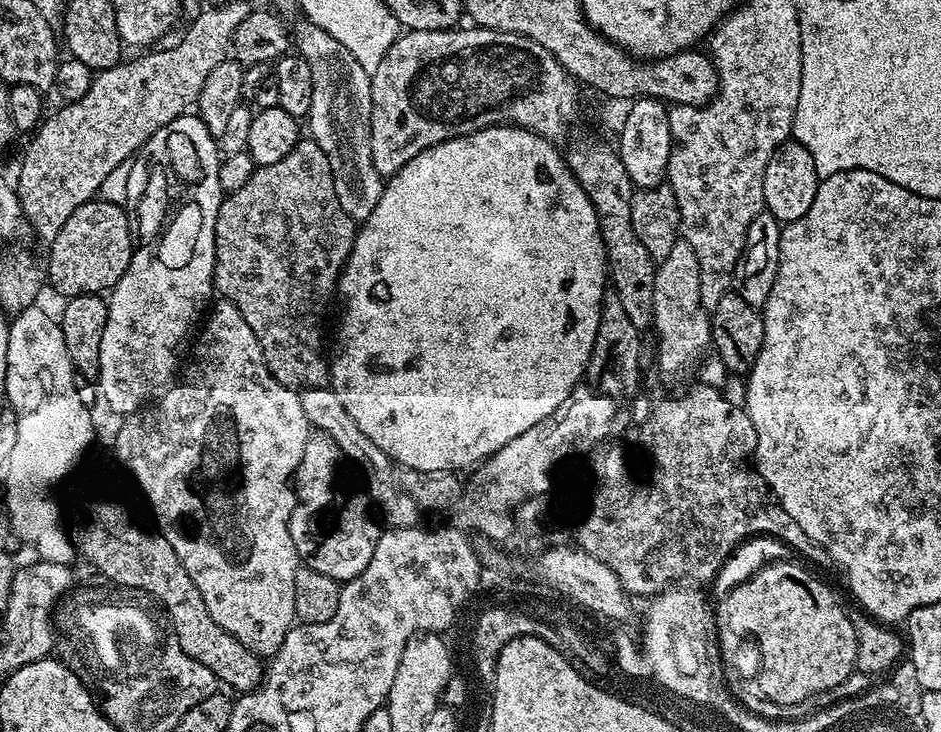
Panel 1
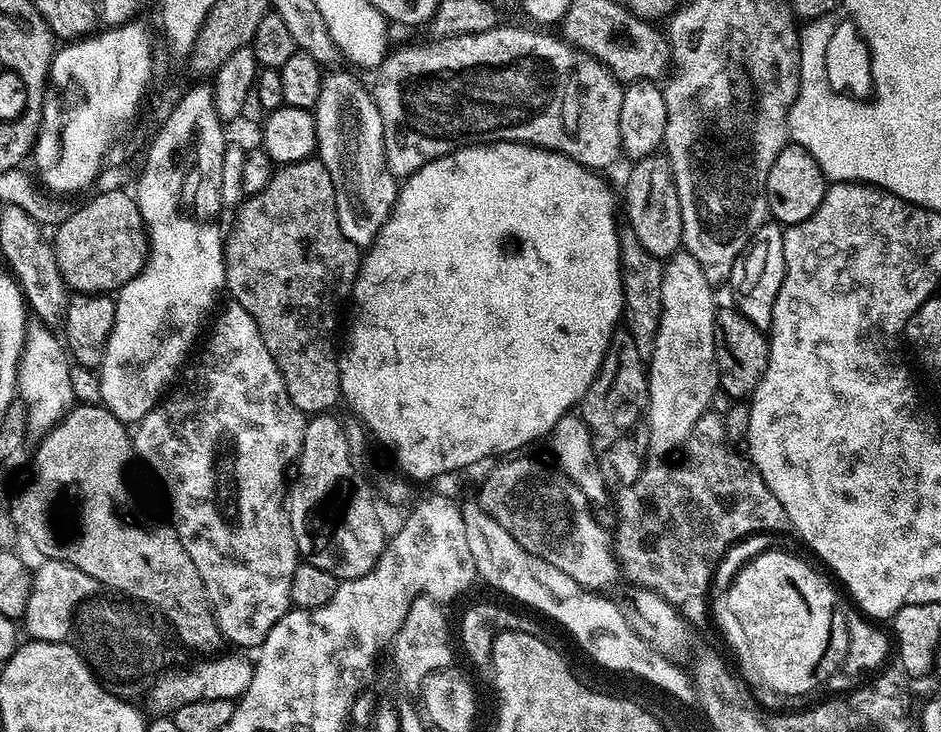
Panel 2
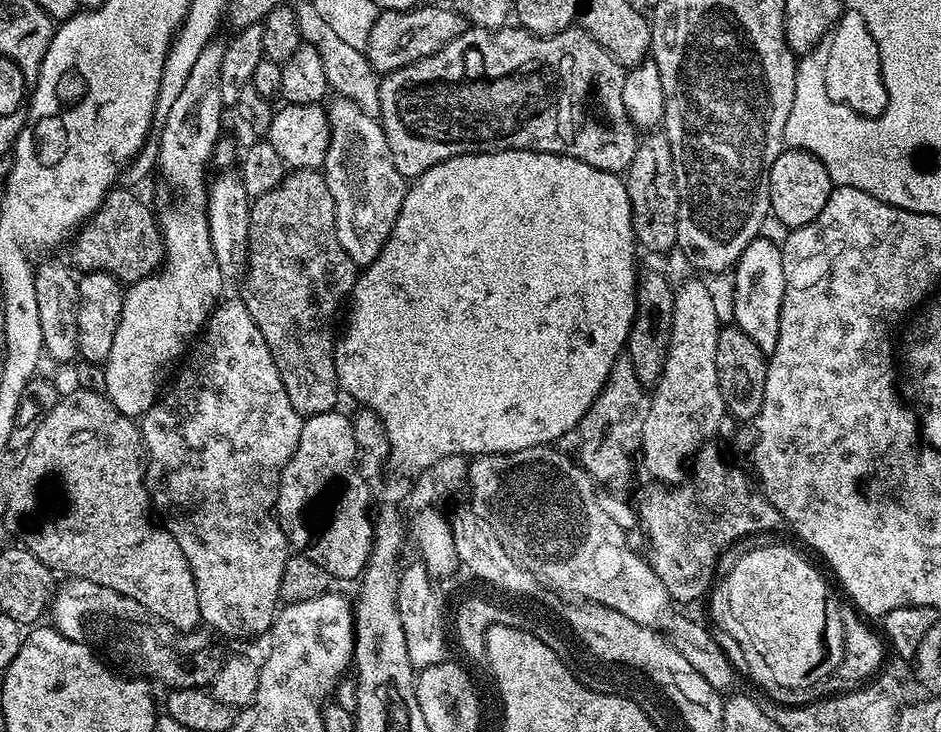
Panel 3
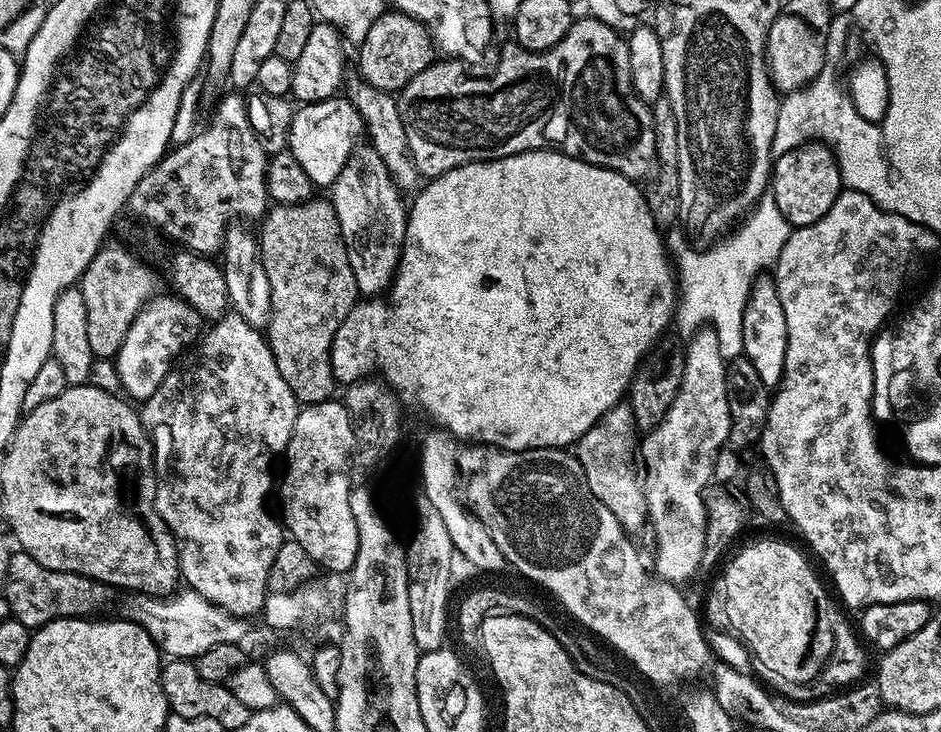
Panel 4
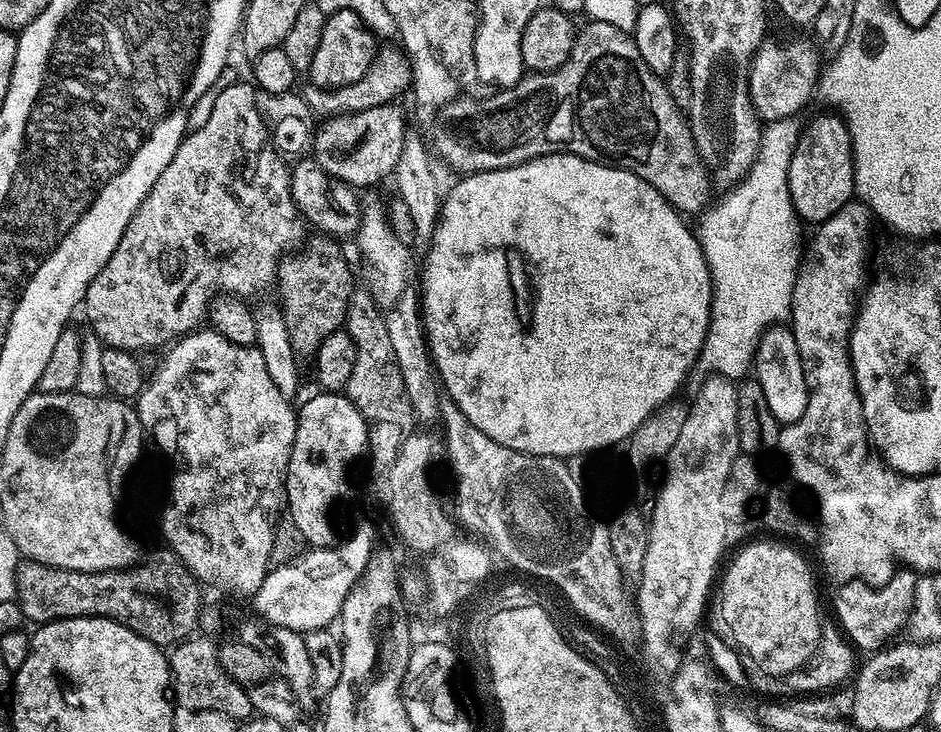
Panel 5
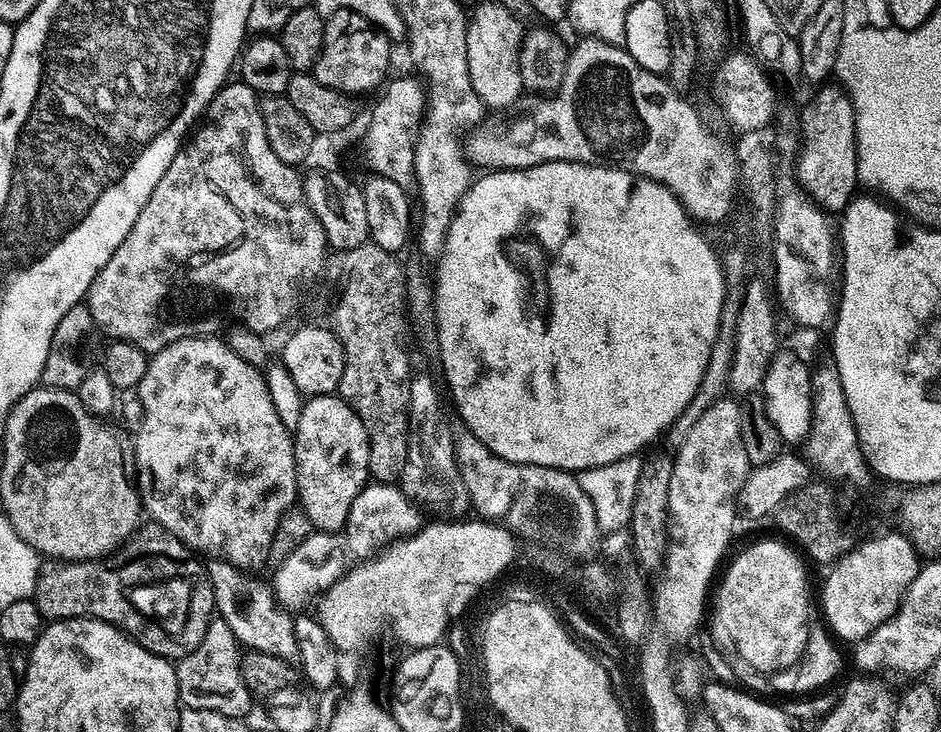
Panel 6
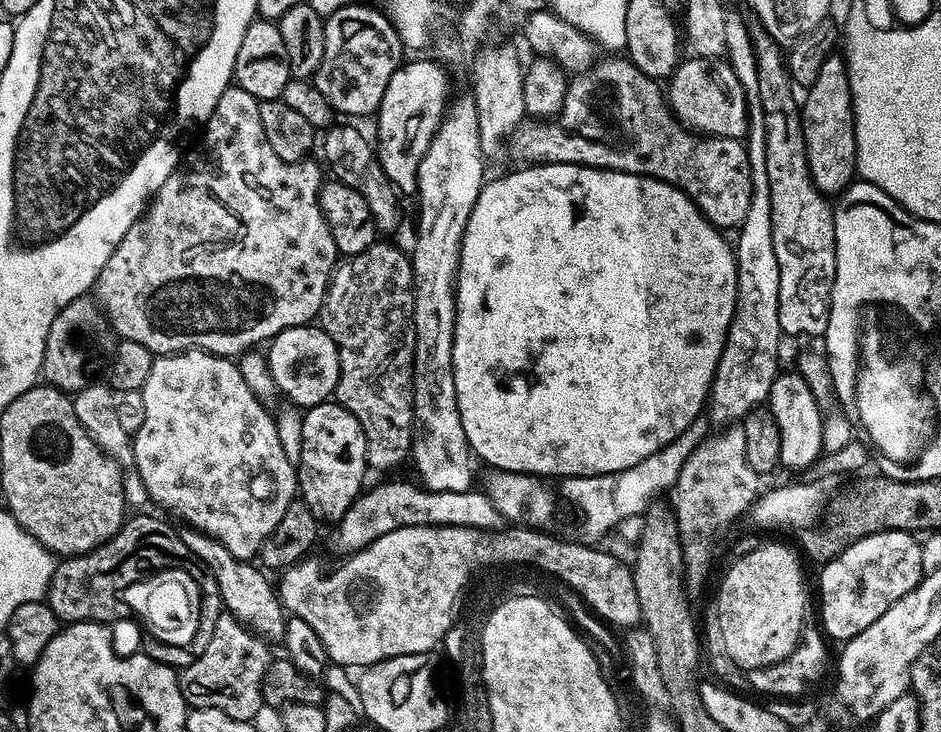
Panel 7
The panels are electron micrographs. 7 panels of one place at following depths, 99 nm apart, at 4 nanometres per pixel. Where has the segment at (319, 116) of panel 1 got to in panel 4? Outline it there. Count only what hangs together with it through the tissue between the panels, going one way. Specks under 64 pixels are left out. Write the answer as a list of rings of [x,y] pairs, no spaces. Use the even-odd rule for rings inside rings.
[[[371,146],[357,147],[346,162],[346,166],[342,166],[338,178],[330,185],[330,199],[338,214],[340,233],[346,246],[347,258],[350,261],[351,270],[354,271],[356,289],[361,295],[378,296],[391,287],[400,262],[404,235],[408,225],[409,209],[406,207],[406,200],[404,204],[402,197],[404,196],[395,181],[392,180],[392,174],[387,169],[386,162]]]

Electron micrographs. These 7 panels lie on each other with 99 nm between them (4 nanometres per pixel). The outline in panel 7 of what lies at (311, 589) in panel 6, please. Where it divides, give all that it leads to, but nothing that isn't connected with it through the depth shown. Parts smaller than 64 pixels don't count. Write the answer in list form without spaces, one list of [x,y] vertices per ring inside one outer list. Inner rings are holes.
[[[392,480],[389,484],[380,484],[377,488],[369,487],[361,491],[350,506],[350,510],[346,510],[346,514],[338,522],[337,528],[340,529],[336,532],[337,550],[344,552],[343,554],[360,552],[373,540],[382,537],[388,531],[394,531],[399,525],[458,526],[485,530],[496,530],[501,527],[502,518],[483,491],[430,492],[423,486],[413,484]]]

